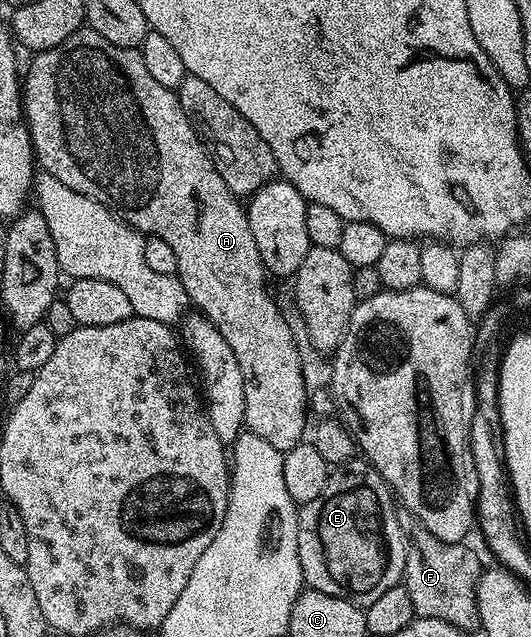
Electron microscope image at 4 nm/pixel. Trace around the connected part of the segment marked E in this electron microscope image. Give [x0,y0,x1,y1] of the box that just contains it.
[297,461,406,608]

